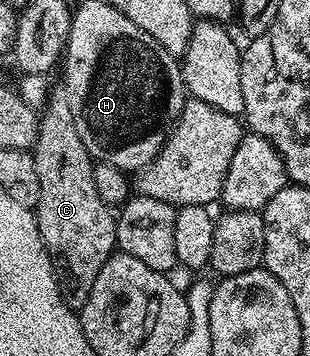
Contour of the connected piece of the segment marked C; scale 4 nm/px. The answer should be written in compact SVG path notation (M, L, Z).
M63 88L53 89L48 101L39 111L40 123L38 136L32 150L34 164L38 168L38 204L34 208L38 232L42 236L44 246L52 261L52 268L60 283L60 292L69 310L79 312L86 304L86 296L90 296L90 288L94 288L94 280L98 272L102 272L102 264L117 249L116 219L108 203L98 196L98 188L94 188L94 159L88 153L86 144L82 144L82 136L78 136L78 128L74 128L74 112L70 112L68 92Z

